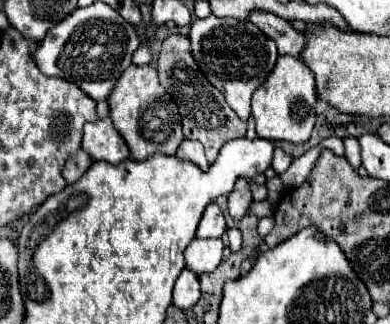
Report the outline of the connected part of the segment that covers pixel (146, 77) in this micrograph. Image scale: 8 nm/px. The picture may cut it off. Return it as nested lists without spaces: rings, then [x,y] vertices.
[[[128,66],[120,80],[116,82],[112,94],[108,96],[110,104],[110,118],[116,126],[116,130],[124,136],[128,142],[128,148],[132,152],[132,158],[146,160],[148,156],[162,152],[162,154],[176,154],[182,136],[182,120],[178,106],[170,98],[170,94],[164,90],[164,86],[158,80],[158,72],[154,66]]]

